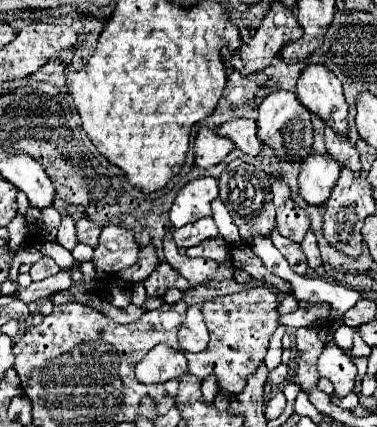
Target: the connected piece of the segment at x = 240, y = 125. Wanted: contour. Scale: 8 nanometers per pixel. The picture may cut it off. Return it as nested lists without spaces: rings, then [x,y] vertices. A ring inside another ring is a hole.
[[[232,118],[230,122],[222,124],[218,128],[218,134],[222,138],[228,138],[248,156],[258,156],[262,150],[262,142],[258,142],[256,136],[256,122],[248,118]]]

